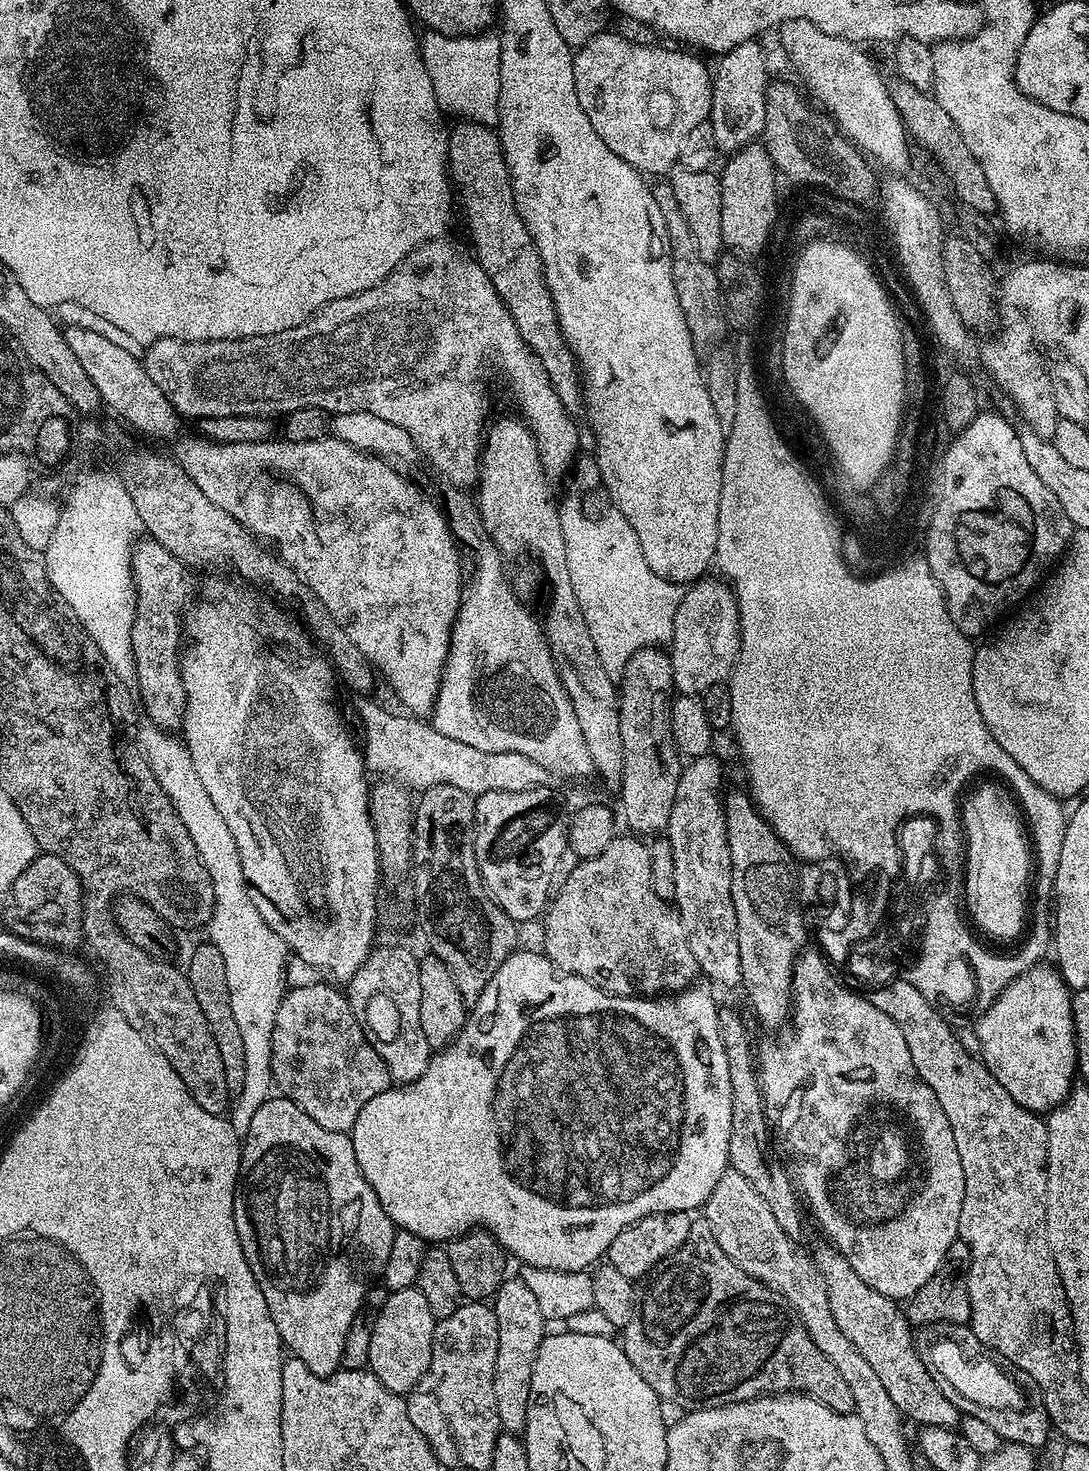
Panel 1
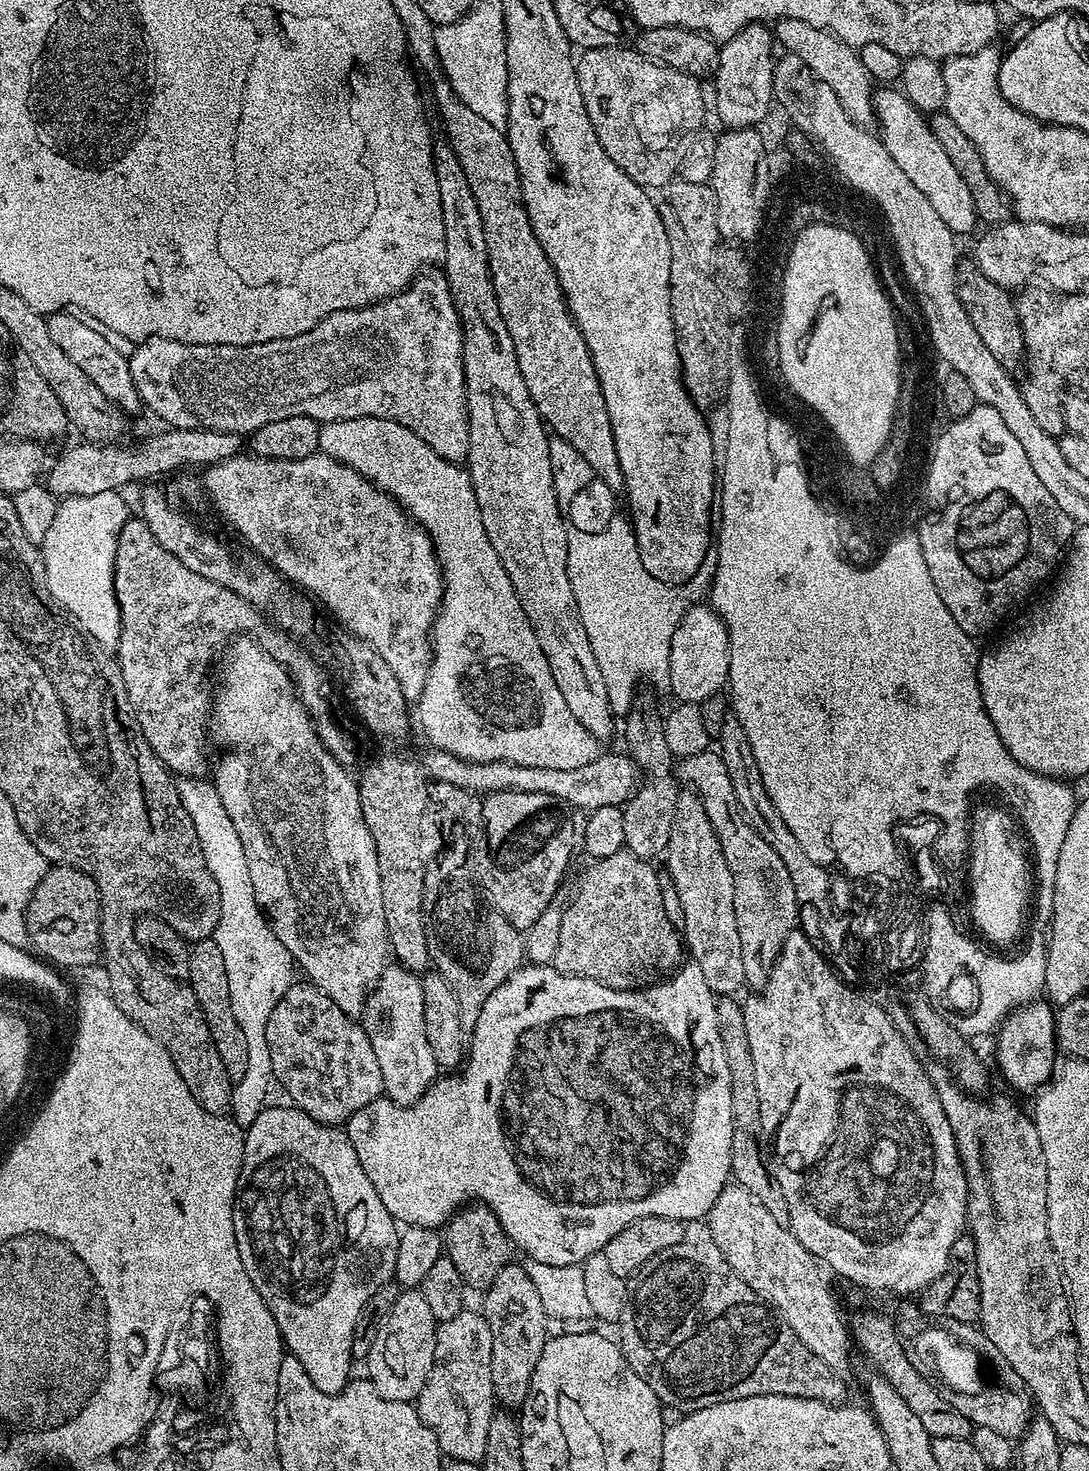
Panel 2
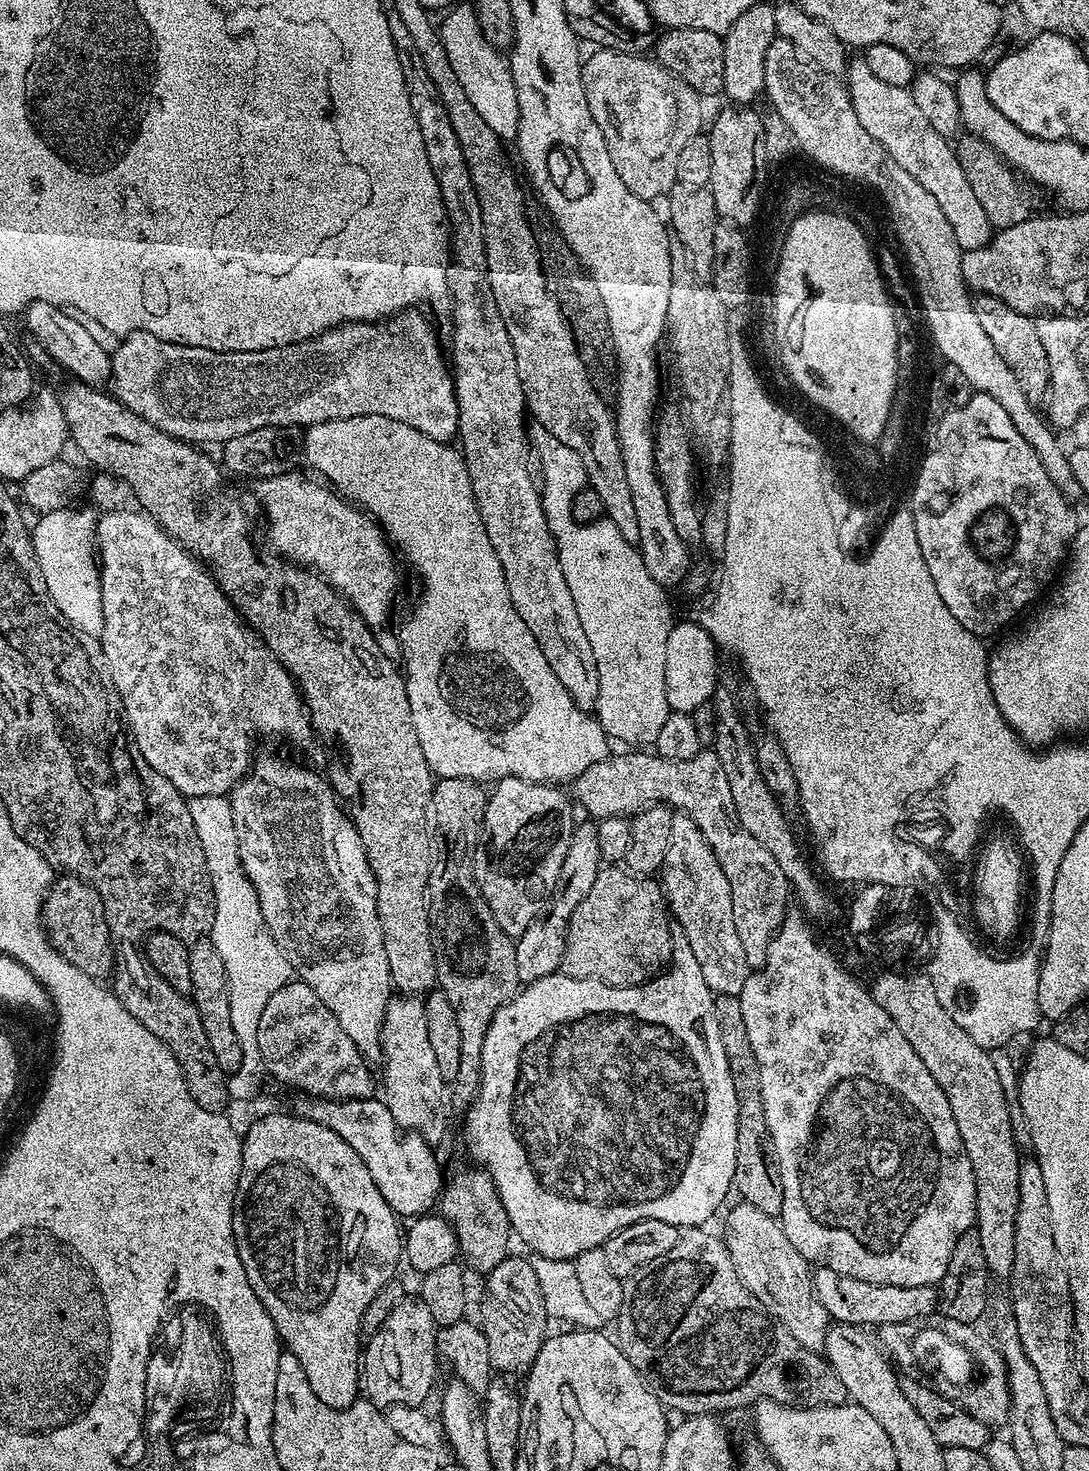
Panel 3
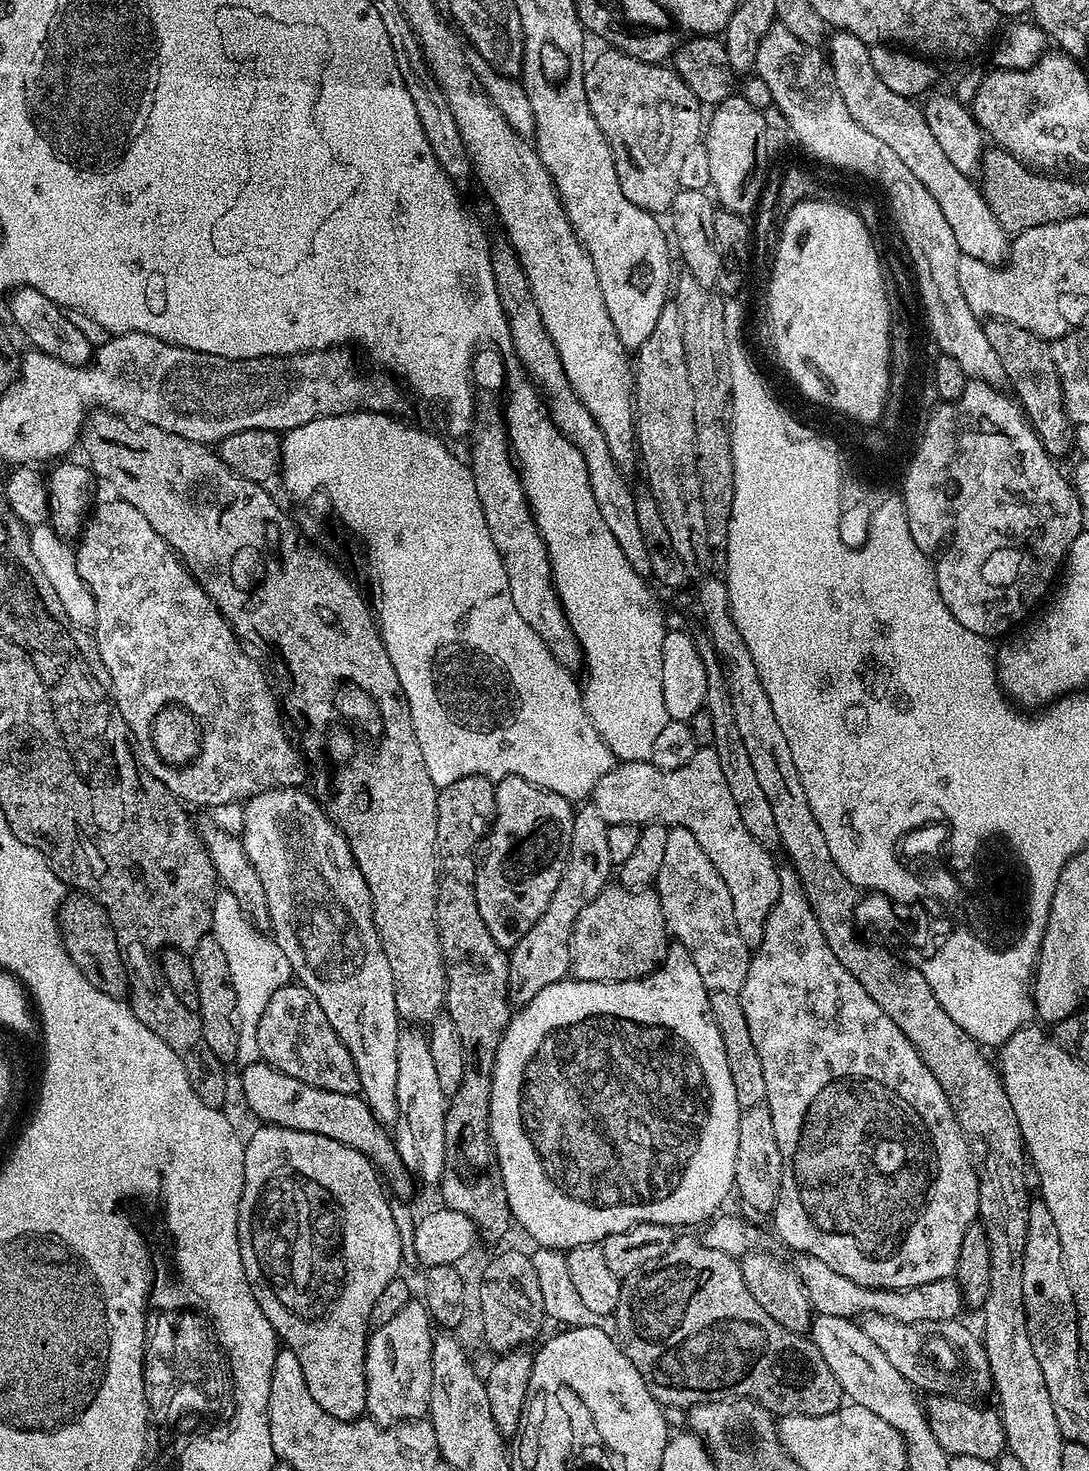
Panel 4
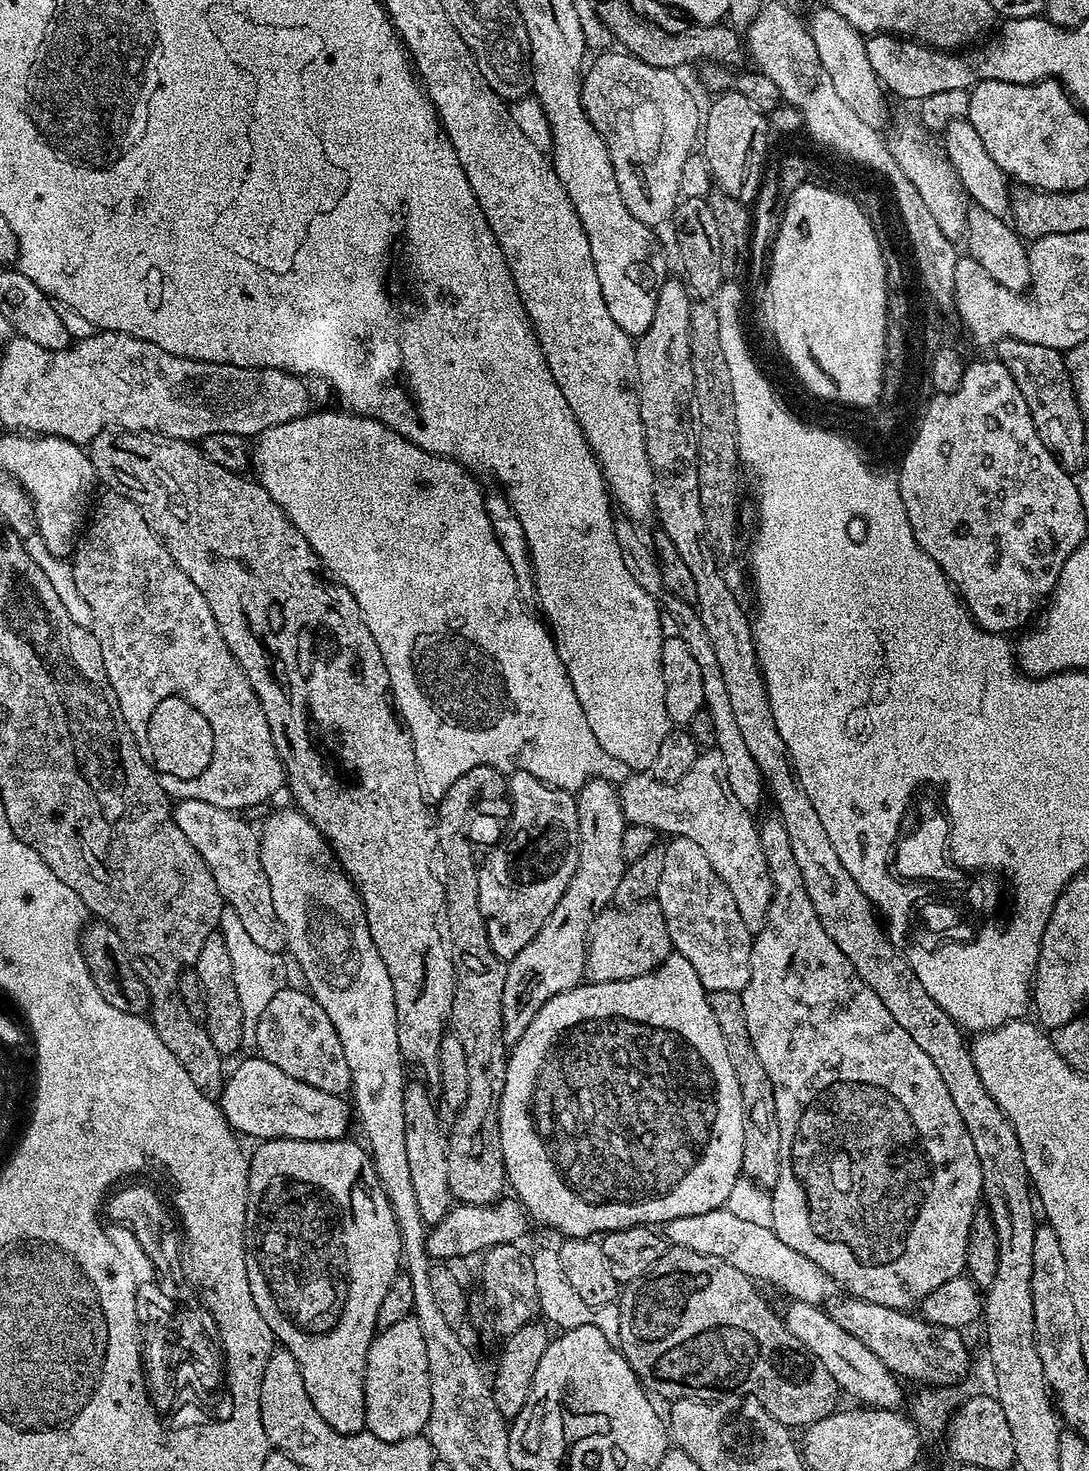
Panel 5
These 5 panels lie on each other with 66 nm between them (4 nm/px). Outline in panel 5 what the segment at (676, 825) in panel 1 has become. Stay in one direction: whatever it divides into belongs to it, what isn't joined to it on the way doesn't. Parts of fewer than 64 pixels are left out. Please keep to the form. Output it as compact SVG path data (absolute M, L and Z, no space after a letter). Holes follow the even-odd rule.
M673 836L663 845L662 879L658 881L654 902L662 910L662 918L666 918L666 930L670 934L670 942L675 955L681 960L690 962L698 973L698 982L702 982L705 992L714 990L730 990L743 993L750 982L750 958L752 957L753 933L742 922L738 914L738 906L734 906L734 894L726 890L726 882L714 874L714 866L702 849L690 838Z

